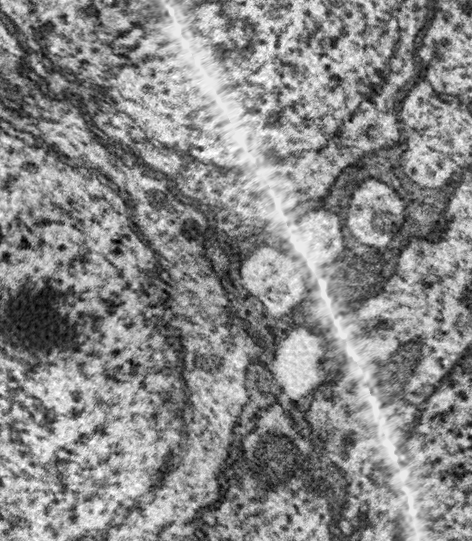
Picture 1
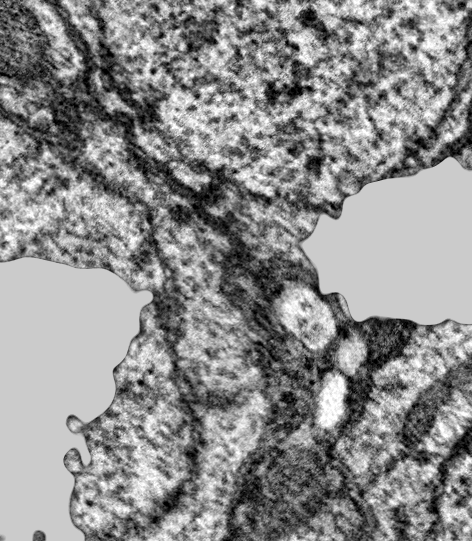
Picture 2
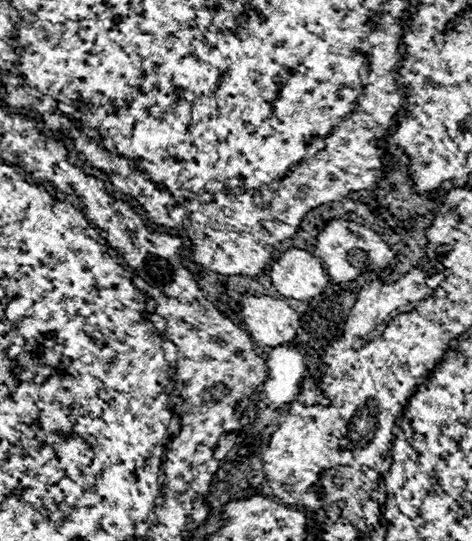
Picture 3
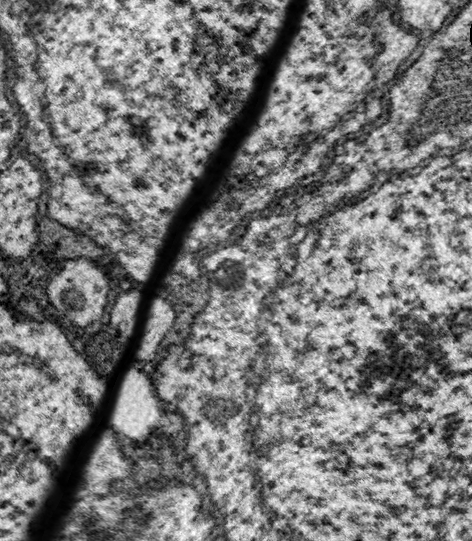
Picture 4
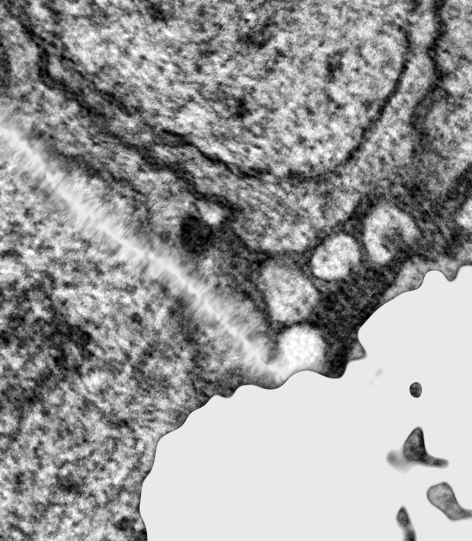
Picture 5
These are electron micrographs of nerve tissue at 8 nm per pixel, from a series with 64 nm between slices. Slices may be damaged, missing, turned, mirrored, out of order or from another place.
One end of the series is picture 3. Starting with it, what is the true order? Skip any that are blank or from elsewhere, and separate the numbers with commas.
3, 5, 4, 1, 2

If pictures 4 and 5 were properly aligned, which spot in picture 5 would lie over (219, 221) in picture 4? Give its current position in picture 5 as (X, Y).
(203, 175)

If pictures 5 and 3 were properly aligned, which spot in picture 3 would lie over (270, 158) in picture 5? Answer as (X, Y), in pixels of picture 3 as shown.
(207, 175)

